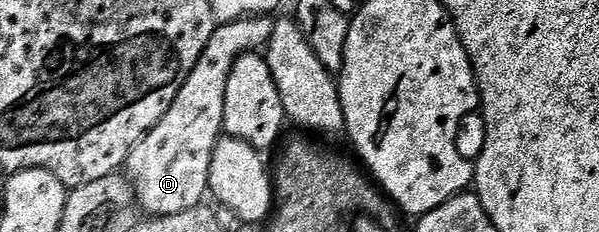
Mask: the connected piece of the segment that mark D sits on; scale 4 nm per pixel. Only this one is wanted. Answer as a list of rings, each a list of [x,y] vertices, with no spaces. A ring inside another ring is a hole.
[[[267,16],[238,18],[235,22],[216,25],[213,36],[209,36],[209,44],[205,44],[205,52],[201,52],[201,60],[197,60],[193,72],[189,72],[189,80],[185,80],[181,92],[177,92],[169,112],[165,112],[159,123],[135,145],[130,158],[127,159],[125,174],[135,190],[135,199],[148,215],[185,212],[200,205],[208,197],[213,152],[224,133],[225,90],[229,84],[229,74],[233,72],[233,64],[241,54],[254,54],[266,47],[274,27],[275,22]]]

